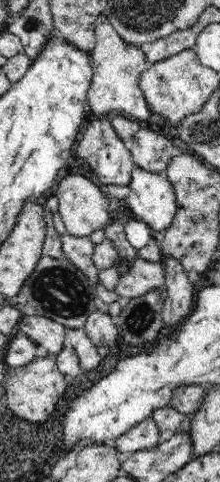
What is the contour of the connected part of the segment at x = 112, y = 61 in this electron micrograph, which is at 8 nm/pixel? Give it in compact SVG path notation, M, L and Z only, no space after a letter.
M98 16L94 33L97 43L90 56L93 76L86 96L87 106L91 106L91 110L99 116L103 116L103 114L113 116L117 112L123 112L123 114L129 114L137 120L147 120L152 112L147 106L144 92L138 82L140 74L152 64L147 61L141 48L126 44L119 37L105 16Z

